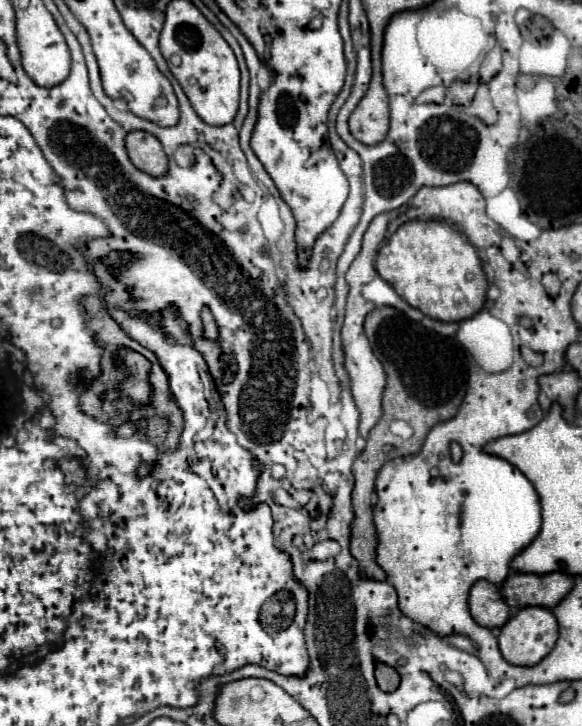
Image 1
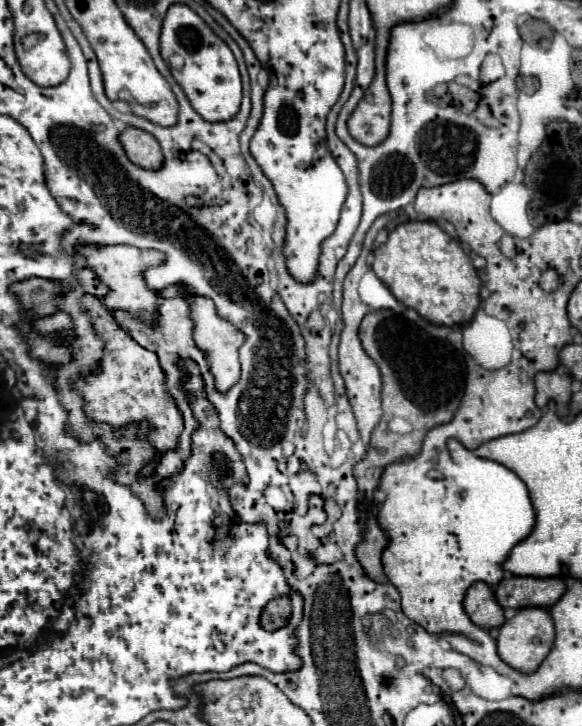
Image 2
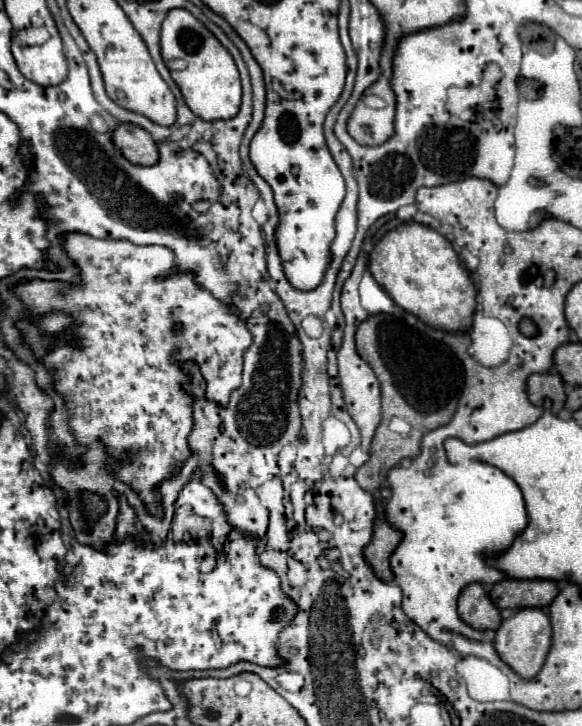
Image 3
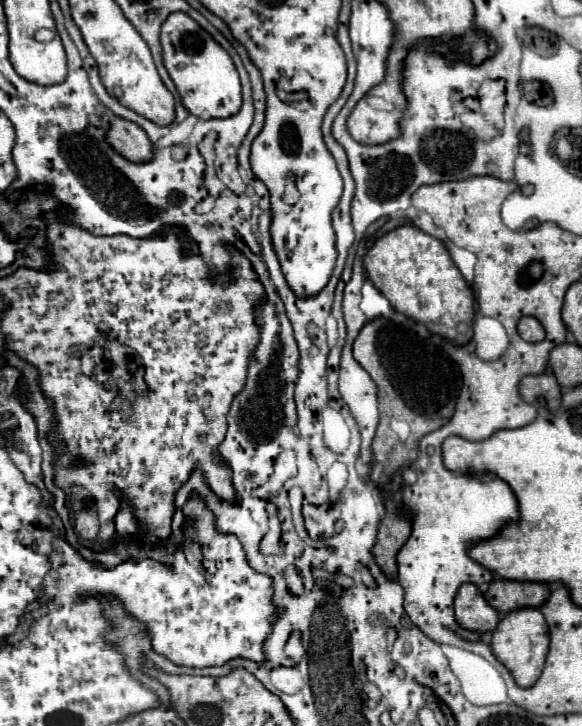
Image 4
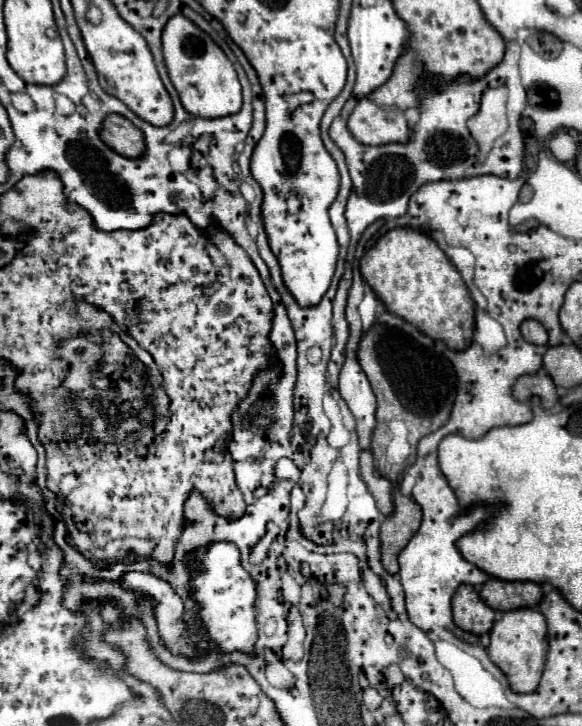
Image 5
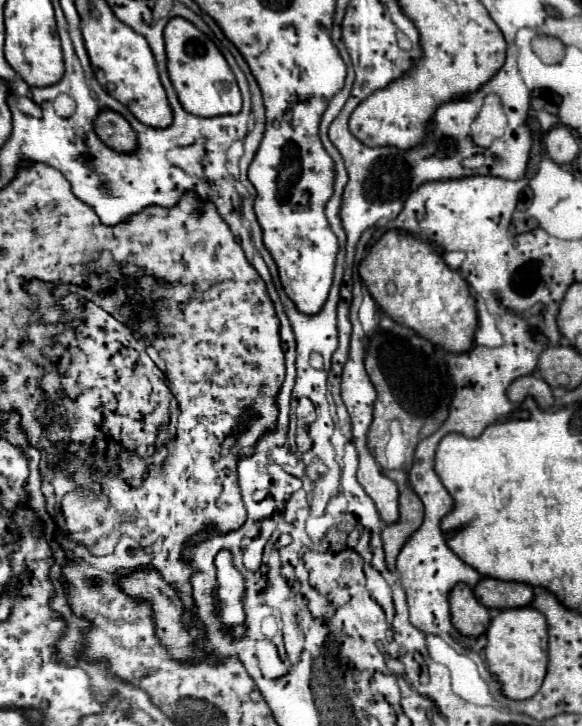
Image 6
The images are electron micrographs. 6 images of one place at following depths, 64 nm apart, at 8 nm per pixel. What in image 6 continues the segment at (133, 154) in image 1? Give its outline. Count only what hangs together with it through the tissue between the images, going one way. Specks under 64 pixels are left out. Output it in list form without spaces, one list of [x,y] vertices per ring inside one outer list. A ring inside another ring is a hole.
[[[112,110],[100,112],[96,120],[96,134],[106,146],[112,146],[116,152],[134,152],[138,146],[136,132],[128,124],[128,120]]]

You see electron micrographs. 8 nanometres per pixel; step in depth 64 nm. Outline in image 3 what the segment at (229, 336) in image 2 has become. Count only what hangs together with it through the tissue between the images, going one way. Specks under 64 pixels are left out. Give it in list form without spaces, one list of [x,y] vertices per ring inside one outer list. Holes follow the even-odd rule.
[[[72,234],[72,236],[68,236],[64,246],[66,246],[66,252],[78,262],[78,266],[80,266],[80,270],[82,270],[82,284],[80,284],[80,286],[68,286],[68,284],[60,284],[60,282],[32,280],[32,282],[24,282],[24,284],[16,286],[14,292],[24,300],[24,304],[26,304],[26,308],[28,308],[30,314],[46,314],[46,312],[52,312],[52,310],[62,310],[62,312],[72,314],[74,318],[88,318],[88,322],[82,322],[82,326],[78,328],[78,336],[82,338],[84,350],[72,348],[72,346],[60,346],[60,348],[56,348],[54,352],[46,352],[46,342],[40,338],[38,330],[36,330],[30,322],[20,322],[18,326],[20,326],[20,330],[26,334],[28,344],[32,346],[34,354],[36,354],[38,358],[42,358],[44,364],[50,366],[50,368],[54,370],[56,392],[64,394],[66,400],[68,400],[68,408],[72,410],[70,426],[72,426],[74,434],[78,436],[78,440],[80,440],[80,442],[90,442],[90,440],[94,440],[96,436],[102,436],[102,440],[106,442],[110,454],[112,454],[112,456],[118,460],[118,464],[120,464],[120,466],[114,468],[114,472],[118,474],[118,478],[124,480],[124,482],[128,482],[134,490],[140,492],[142,500],[146,502],[146,506],[148,506],[148,510],[150,510],[152,514],[162,516],[160,506],[158,506],[158,504],[160,504],[160,496],[158,496],[152,488],[154,488],[160,480],[168,478],[168,476],[172,474],[172,468],[178,468],[178,466],[184,462],[184,458],[190,456],[190,450],[188,450],[188,444],[186,444],[186,436],[188,436],[188,432],[190,432],[190,428],[192,428],[192,408],[190,408],[192,398],[180,390],[180,384],[186,382],[188,376],[180,370],[180,366],[178,366],[176,362],[196,360],[196,362],[200,364],[200,368],[202,368],[202,374],[204,374],[206,382],[208,382],[206,396],[208,396],[210,400],[216,400],[218,404],[228,404],[230,392],[236,390],[236,388],[240,386],[240,382],[242,382],[242,354],[244,354],[244,348],[248,348],[248,344],[252,344],[252,334],[248,332],[248,328],[244,328],[244,324],[240,324],[240,320],[236,320],[236,314],[234,314],[228,306],[220,304],[210,292],[204,292],[200,286],[196,286],[192,274],[174,274],[174,272],[172,272],[172,270],[174,270],[174,268],[172,268],[174,256],[172,256],[172,252],[168,252],[168,248],[160,248],[160,246],[136,246],[136,244],[128,244],[126,240],[92,240],[92,236],[84,236],[84,234]],[[156,276],[164,276],[164,280],[158,282]],[[176,324],[182,324],[182,330],[180,330],[180,332],[174,332]],[[124,450],[132,454],[128,462],[122,462]]]

